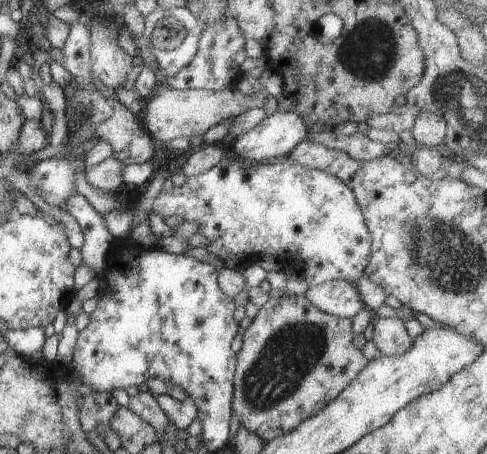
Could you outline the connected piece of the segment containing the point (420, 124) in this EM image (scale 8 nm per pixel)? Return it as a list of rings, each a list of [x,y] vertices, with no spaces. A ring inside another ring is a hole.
[[[419,113],[412,128],[416,146],[435,147],[444,150],[446,144],[446,122],[438,114]]]

